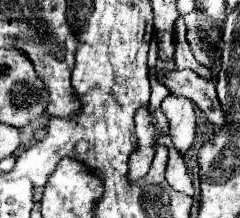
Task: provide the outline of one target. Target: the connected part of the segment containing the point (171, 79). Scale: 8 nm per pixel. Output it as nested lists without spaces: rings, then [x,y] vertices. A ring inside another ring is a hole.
[[[176,70],[168,72],[166,76],[160,74],[158,80],[174,94],[174,96],[184,96],[194,100],[194,104],[208,116],[210,122],[216,126],[224,124],[224,114],[220,110],[220,100],[216,96],[214,82],[200,78],[192,70]]]

